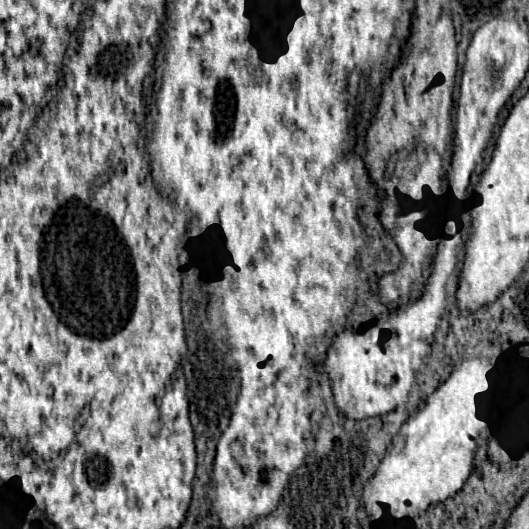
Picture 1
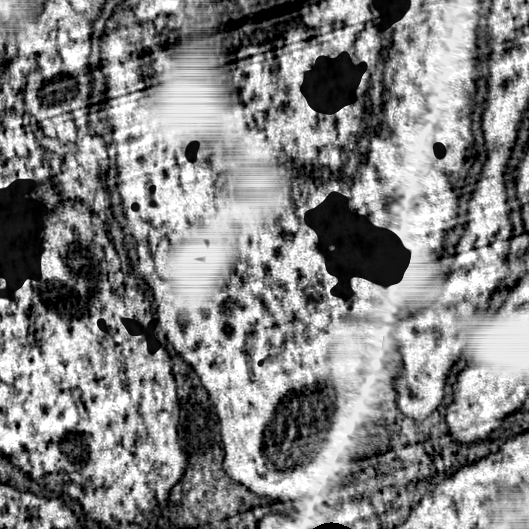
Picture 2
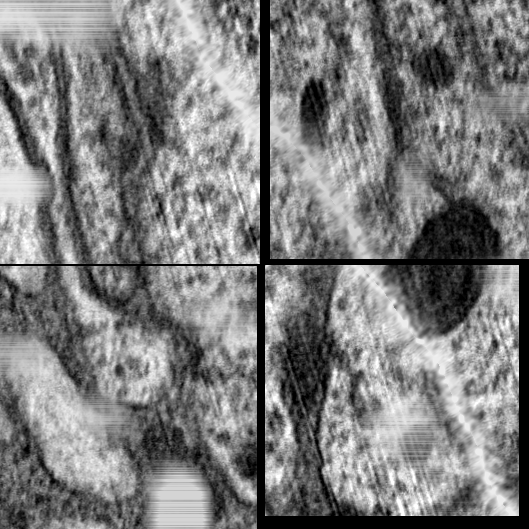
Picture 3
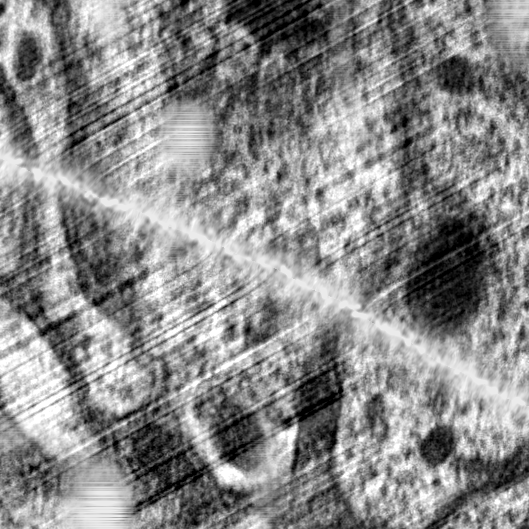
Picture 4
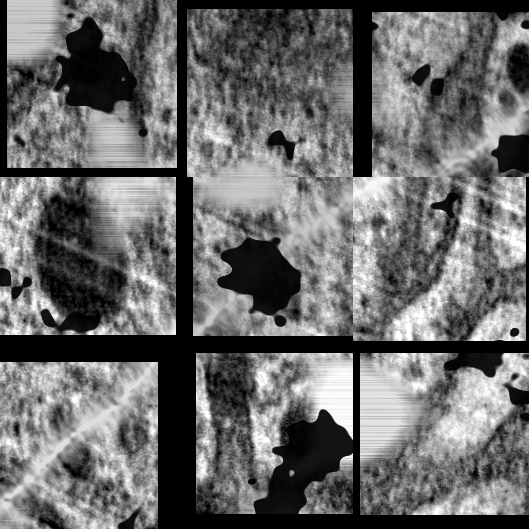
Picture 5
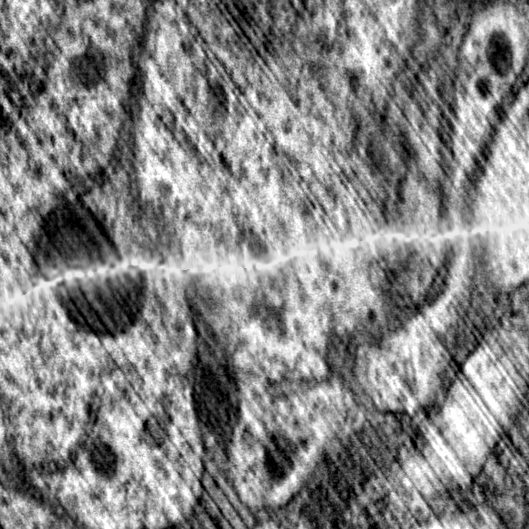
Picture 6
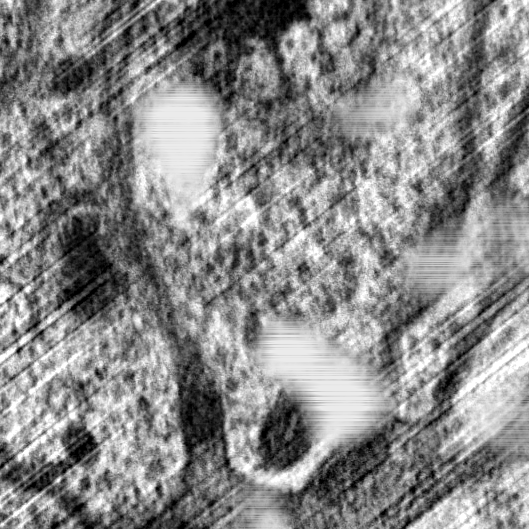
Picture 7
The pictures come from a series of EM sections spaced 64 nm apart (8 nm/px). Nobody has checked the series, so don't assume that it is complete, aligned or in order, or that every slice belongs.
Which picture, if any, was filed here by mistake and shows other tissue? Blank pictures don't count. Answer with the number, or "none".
none

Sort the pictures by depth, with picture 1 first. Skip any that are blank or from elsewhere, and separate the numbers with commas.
1, 3, 6, 5, 4, 7, 2

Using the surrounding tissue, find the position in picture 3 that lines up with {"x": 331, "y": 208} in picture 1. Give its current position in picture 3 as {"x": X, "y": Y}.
{"x": 186, "y": 198}

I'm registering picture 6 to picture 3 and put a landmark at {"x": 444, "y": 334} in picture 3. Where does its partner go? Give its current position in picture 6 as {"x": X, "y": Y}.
{"x": 88, "y": 335}

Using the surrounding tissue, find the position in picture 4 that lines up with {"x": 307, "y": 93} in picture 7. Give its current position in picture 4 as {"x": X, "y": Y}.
{"x": 228, "y": 96}

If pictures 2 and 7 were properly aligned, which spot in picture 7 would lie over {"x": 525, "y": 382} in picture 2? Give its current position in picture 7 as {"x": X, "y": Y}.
{"x": 523, "y": 390}

